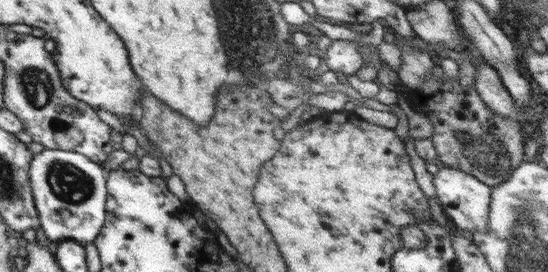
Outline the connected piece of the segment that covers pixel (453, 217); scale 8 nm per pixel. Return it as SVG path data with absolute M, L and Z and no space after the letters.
M450 166L441 167L433 175L437 200L442 204L443 210L450 219L450 224L470 236L475 231L483 232L487 230L489 203L491 200L491 187L476 179L473 175L451 168Z

